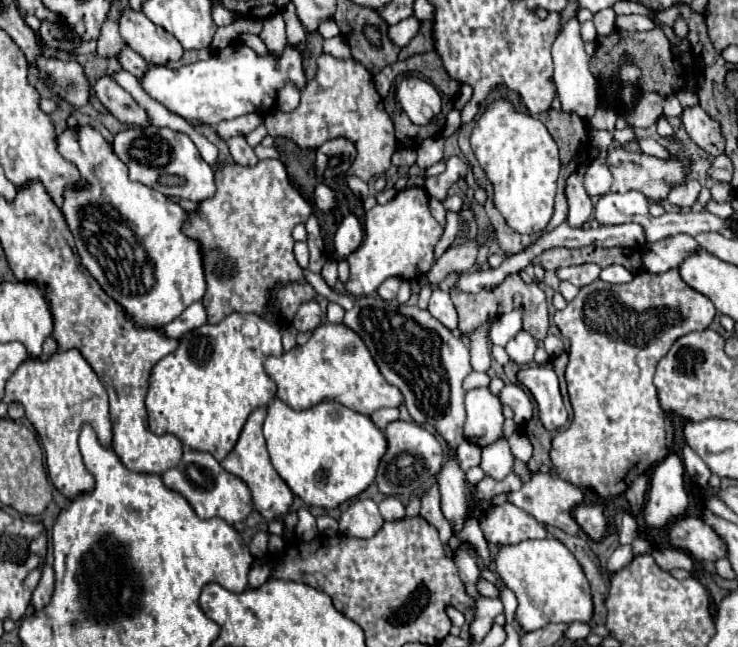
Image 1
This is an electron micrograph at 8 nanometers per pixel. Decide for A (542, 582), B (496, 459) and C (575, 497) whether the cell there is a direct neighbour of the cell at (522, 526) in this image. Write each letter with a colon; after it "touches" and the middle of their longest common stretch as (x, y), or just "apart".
A: touches (524, 541)
B: apart
C: touches (527, 512)

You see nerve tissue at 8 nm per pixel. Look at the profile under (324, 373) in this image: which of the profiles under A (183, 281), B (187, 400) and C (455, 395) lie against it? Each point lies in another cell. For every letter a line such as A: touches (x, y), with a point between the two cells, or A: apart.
A: apart
B: touches (267, 373)
C: touches (375, 362)

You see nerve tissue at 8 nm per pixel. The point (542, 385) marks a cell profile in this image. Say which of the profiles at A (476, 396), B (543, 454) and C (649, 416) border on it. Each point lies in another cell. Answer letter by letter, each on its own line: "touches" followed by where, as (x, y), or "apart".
A: apart
B: touches (547, 428)
C: touches (564, 426)

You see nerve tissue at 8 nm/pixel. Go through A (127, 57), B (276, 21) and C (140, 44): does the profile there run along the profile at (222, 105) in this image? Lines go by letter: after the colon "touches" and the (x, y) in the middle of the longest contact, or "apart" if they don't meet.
A: touches (145, 73)
B: touches (278, 54)
C: touches (160, 65)

